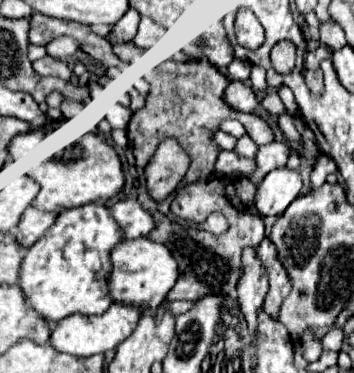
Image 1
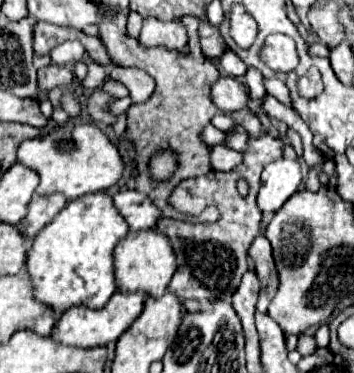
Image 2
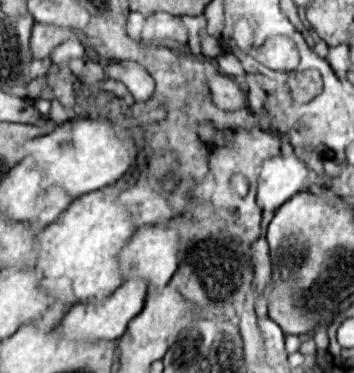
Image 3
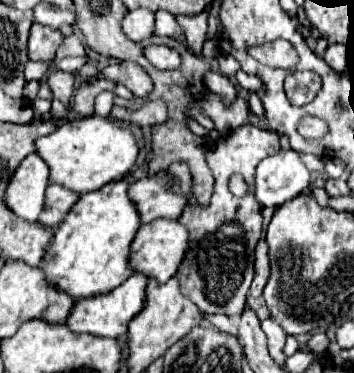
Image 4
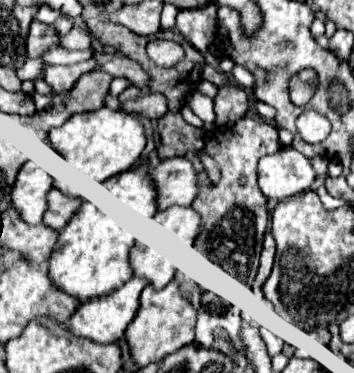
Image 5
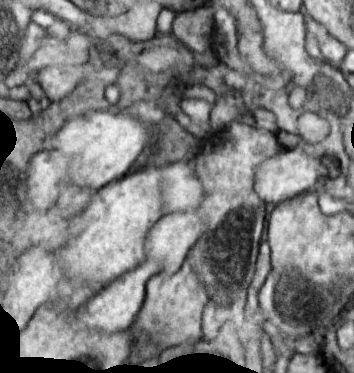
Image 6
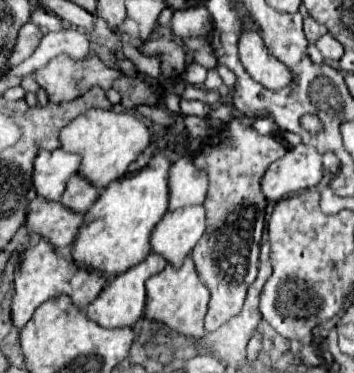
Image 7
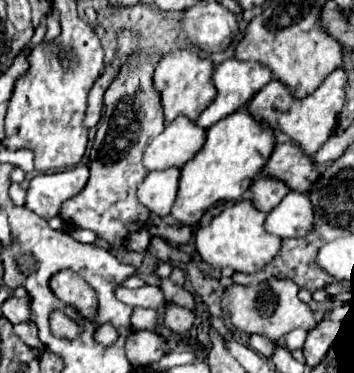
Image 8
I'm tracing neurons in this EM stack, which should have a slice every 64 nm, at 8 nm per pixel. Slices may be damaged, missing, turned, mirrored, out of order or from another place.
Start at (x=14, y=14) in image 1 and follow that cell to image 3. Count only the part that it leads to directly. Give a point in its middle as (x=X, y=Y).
(x=11, y=5)

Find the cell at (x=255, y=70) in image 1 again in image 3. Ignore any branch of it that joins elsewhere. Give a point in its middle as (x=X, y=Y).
(x=259, y=100)

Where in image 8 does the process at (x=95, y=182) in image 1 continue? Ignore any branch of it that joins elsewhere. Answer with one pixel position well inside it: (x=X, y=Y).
(x=235, y=238)

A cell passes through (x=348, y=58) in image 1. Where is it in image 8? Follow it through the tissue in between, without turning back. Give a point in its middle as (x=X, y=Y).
(x=16, y=308)

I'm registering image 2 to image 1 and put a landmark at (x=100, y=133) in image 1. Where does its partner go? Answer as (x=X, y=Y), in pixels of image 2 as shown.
(x=94, y=126)

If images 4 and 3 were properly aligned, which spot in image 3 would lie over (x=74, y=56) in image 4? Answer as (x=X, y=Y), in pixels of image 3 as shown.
(x=74, y=56)

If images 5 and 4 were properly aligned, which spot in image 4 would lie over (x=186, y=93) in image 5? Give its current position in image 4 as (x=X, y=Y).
(x=182, y=98)

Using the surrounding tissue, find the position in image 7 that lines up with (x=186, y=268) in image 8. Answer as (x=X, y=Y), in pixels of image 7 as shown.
(x=160, y=106)

